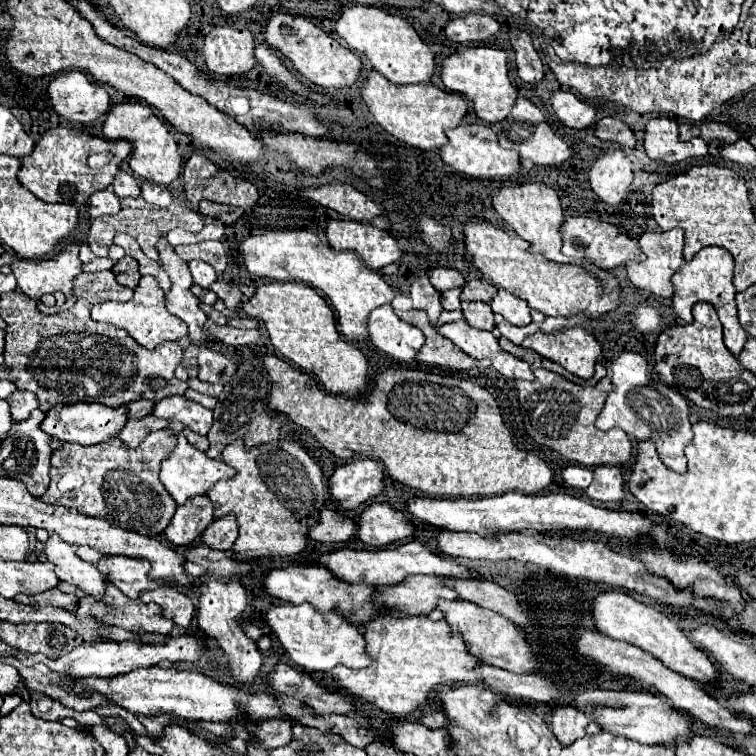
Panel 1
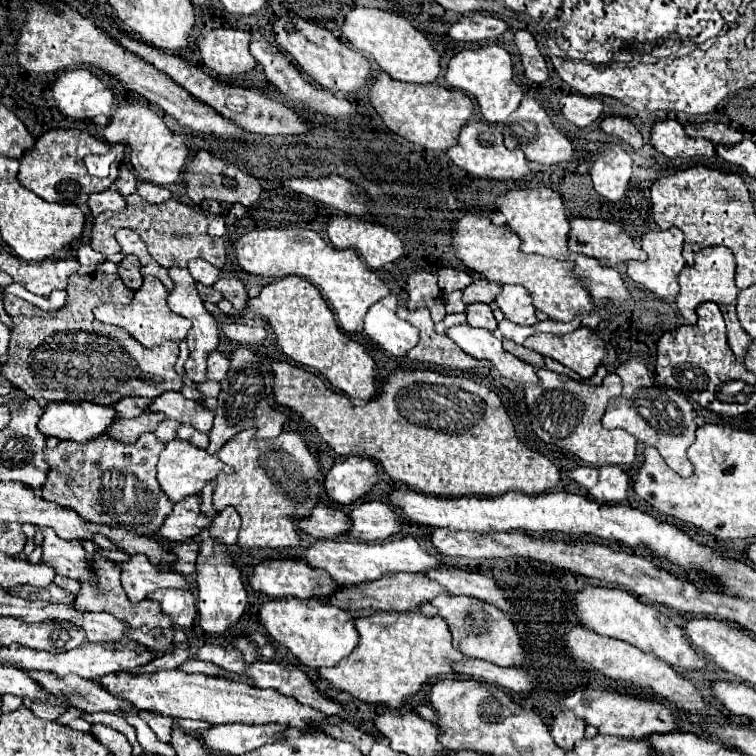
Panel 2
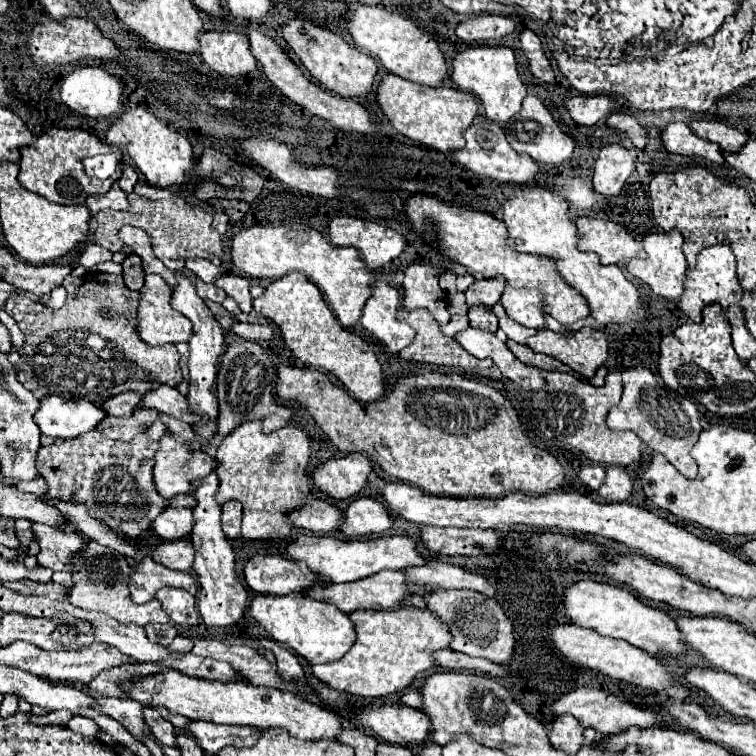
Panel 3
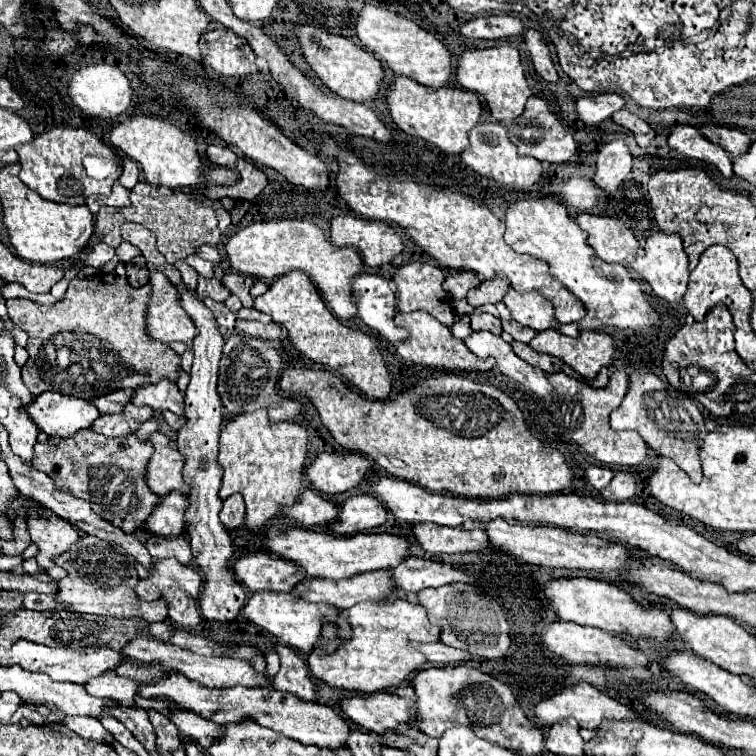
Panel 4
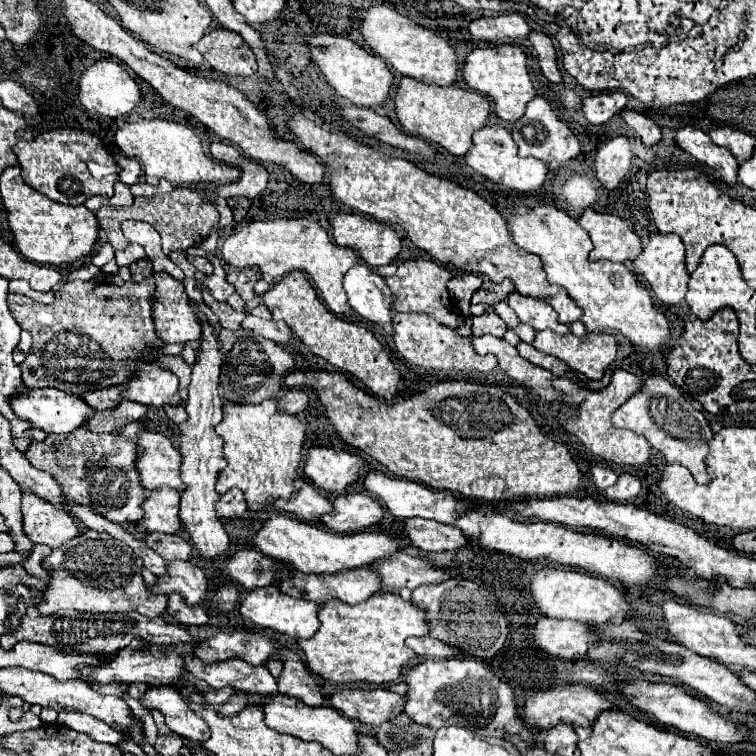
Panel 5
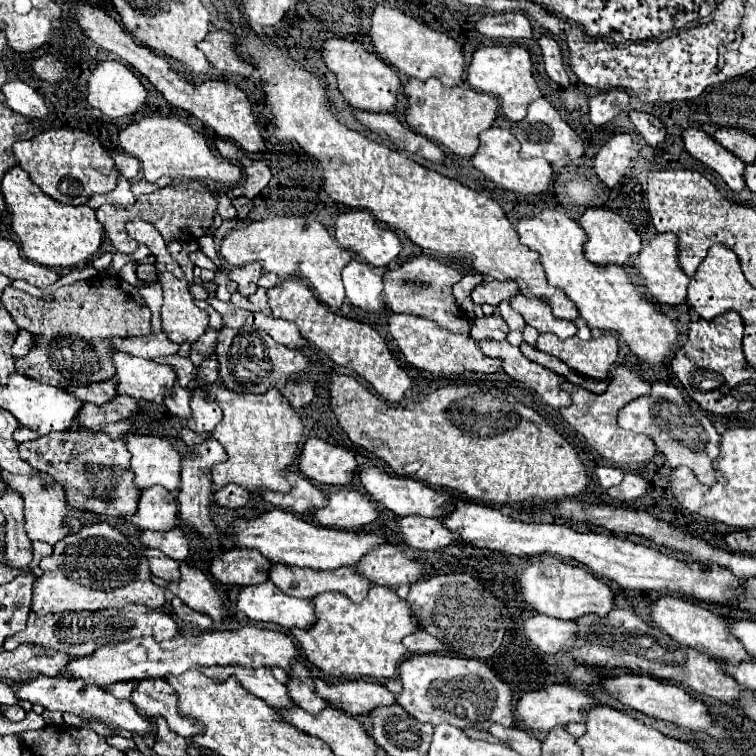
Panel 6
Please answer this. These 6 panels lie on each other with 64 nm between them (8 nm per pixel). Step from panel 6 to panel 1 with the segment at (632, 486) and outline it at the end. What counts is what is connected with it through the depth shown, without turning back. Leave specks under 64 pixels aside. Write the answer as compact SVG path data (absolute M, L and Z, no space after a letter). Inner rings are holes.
M596 466L594 480L584 492L594 502L620 502L624 498L622 472L616 466Z

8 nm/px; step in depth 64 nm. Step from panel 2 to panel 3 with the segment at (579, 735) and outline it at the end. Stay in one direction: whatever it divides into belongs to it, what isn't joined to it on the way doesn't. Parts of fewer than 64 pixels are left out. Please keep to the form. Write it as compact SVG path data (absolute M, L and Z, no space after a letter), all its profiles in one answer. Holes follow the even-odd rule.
M562 714L554 720L548 736L552 746L556 746L558 750L564 750L566 754L576 754L584 744L582 732L584 728L580 726L580 722L576 722L576 718L572 718L572 714Z

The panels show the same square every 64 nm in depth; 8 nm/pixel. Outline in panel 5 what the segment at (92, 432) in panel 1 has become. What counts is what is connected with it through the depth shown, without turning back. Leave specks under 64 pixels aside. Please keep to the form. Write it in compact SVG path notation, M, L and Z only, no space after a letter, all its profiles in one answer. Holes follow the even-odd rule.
M56 388L26 390L20 396L12 396L10 404L12 404L12 410L14 410L16 416L28 420L34 428L40 428L46 434L70 434L72 430L84 426L94 414L94 408L88 406L82 398L66 394L66 392L56 390Z

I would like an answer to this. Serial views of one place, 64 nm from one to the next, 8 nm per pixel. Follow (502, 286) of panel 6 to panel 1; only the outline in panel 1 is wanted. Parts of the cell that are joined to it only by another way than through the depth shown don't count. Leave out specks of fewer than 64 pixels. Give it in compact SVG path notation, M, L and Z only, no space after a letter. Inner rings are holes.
M470 280L466 282L462 294L460 294L460 300L466 302L466 300L480 300L480 302L490 302L492 296L498 292L498 288L494 284L488 284L484 280Z

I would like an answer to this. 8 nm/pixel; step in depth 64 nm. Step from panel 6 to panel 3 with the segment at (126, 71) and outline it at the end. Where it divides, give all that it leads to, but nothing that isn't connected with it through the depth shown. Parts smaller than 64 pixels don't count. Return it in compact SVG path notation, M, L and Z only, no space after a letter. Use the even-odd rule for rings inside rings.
M82 66L70 72L62 82L60 82L60 100L64 102L66 108L70 108L76 114L98 118L98 116L112 116L116 110L122 108L122 80L110 76L104 68L100 66Z

